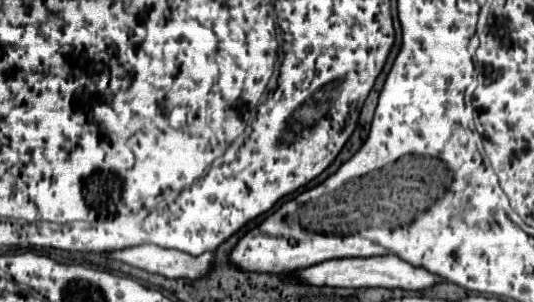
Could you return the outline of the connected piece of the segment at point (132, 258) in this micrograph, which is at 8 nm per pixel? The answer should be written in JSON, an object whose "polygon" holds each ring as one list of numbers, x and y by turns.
{"polygon":[[155,244,131,246,131,248,115,250,115,252,105,252,103,256,125,262,141,270,147,270,151,274,161,274,165,278,191,278,191,280,207,274,213,262,213,252,191,256,179,250,161,248]]}

